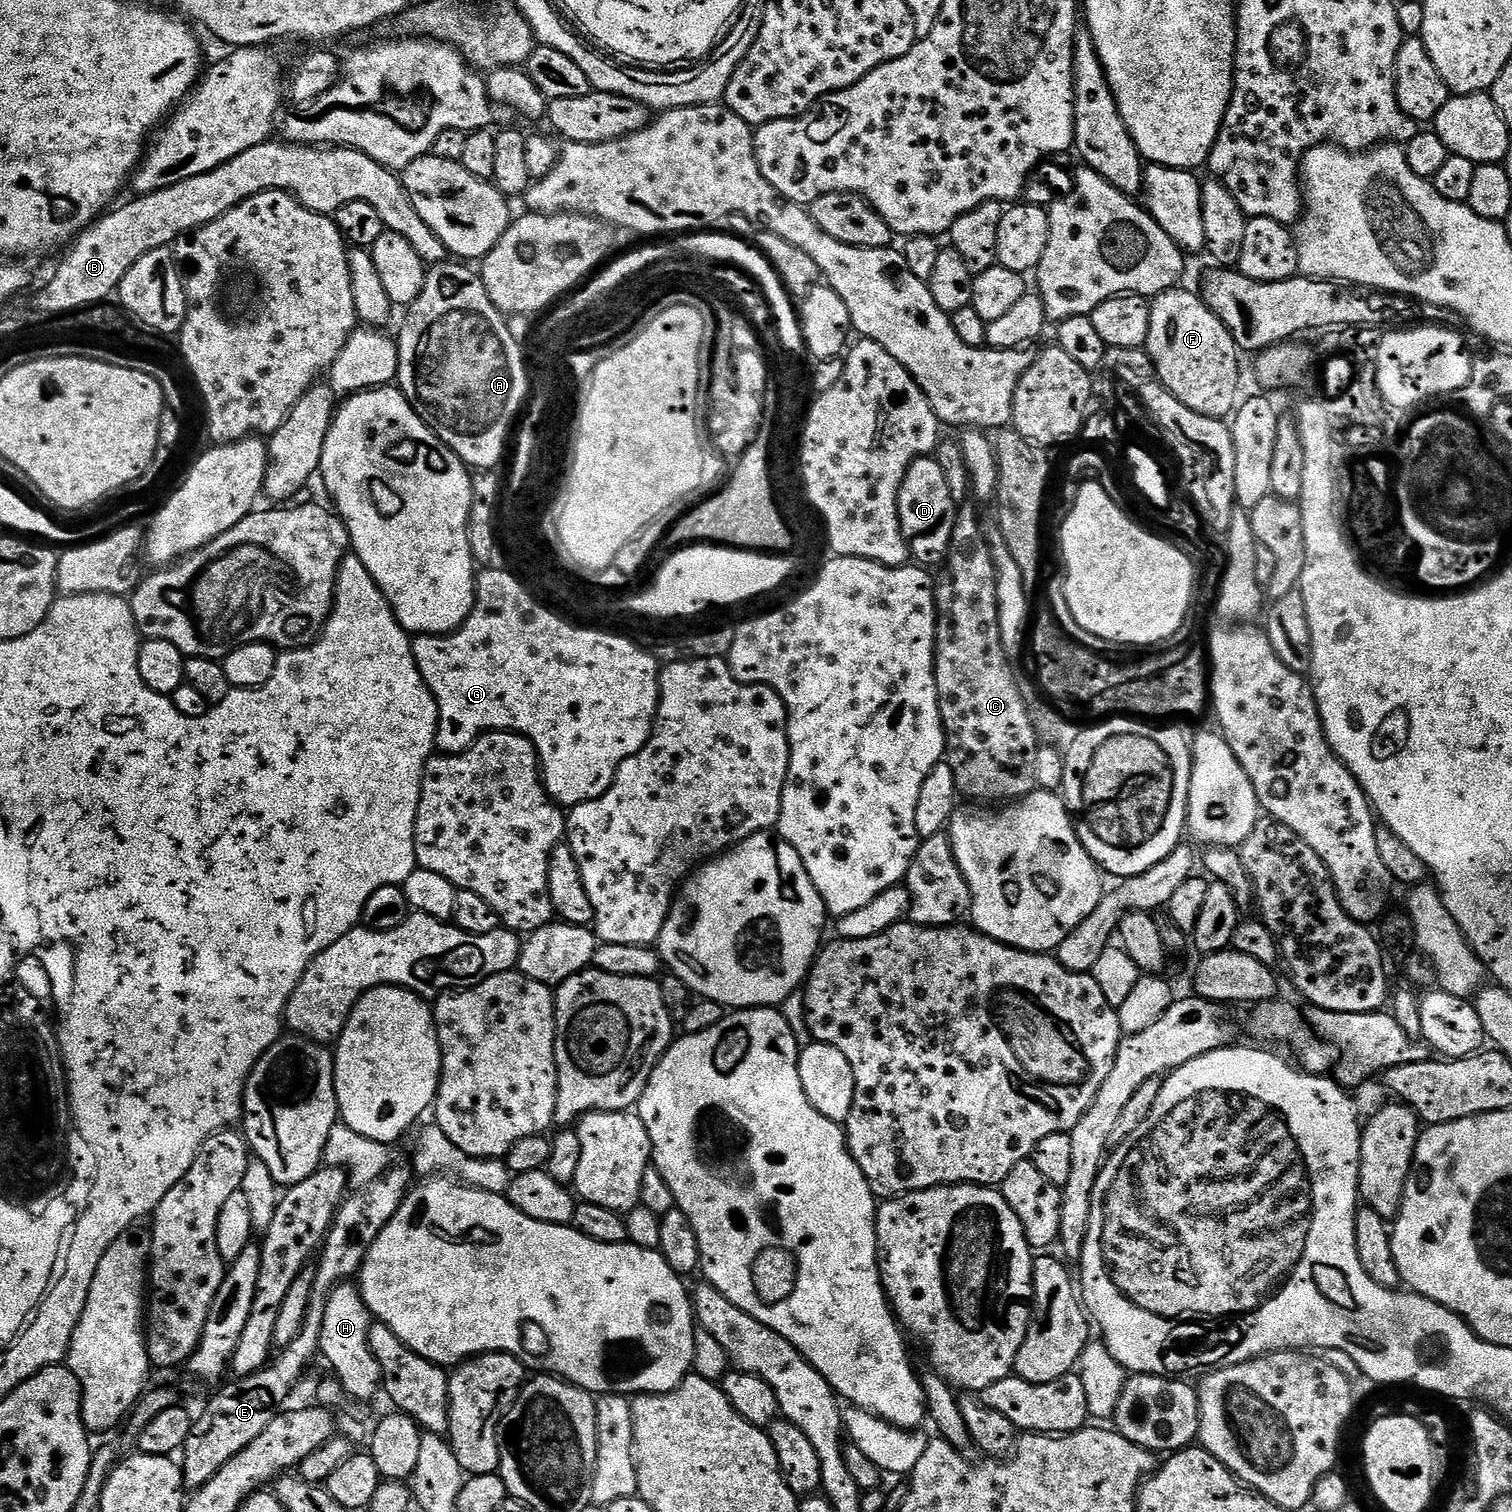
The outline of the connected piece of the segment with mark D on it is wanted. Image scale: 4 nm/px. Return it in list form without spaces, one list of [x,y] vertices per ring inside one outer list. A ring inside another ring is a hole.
[[[920,456],[906,470],[898,490],[900,532],[908,542],[911,559],[917,565],[943,565],[948,558],[950,538],[954,534],[958,506],[950,496],[949,483],[942,468],[932,456]]]

